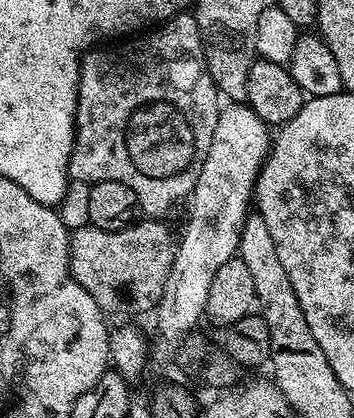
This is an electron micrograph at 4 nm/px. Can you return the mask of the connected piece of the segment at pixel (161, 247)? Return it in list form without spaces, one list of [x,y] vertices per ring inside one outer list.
[[[146,218],[134,223],[122,230],[107,231],[92,225],[72,232],[69,236],[69,271],[91,293],[102,311],[112,313],[125,305],[149,305],[156,306],[161,298],[167,277],[171,273],[171,265],[174,264],[174,253],[176,251],[177,239],[170,229],[163,224],[165,222]]]

